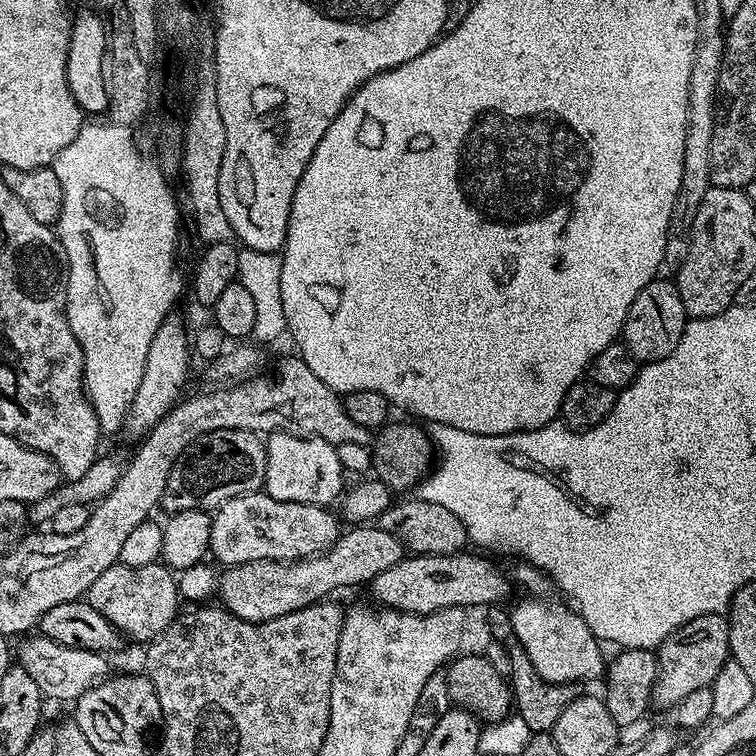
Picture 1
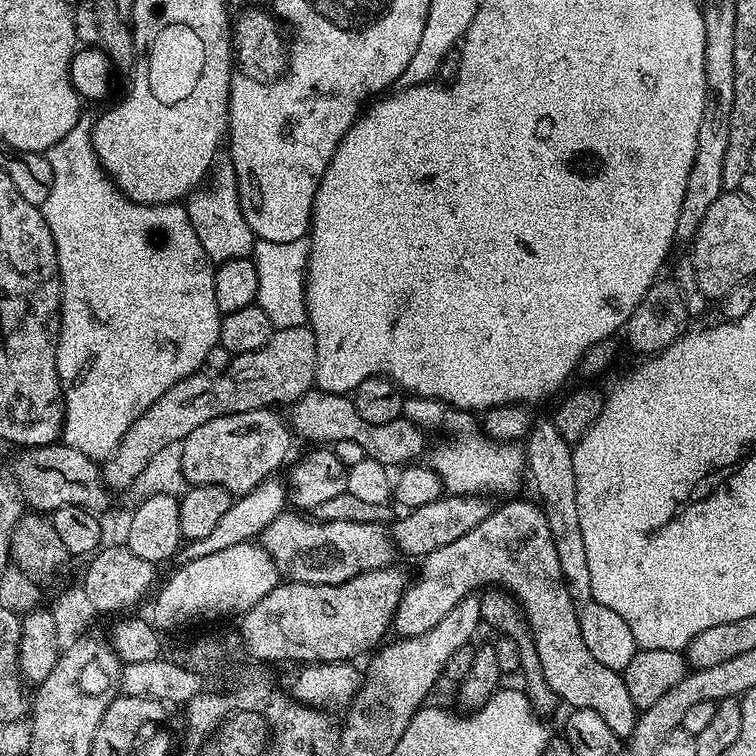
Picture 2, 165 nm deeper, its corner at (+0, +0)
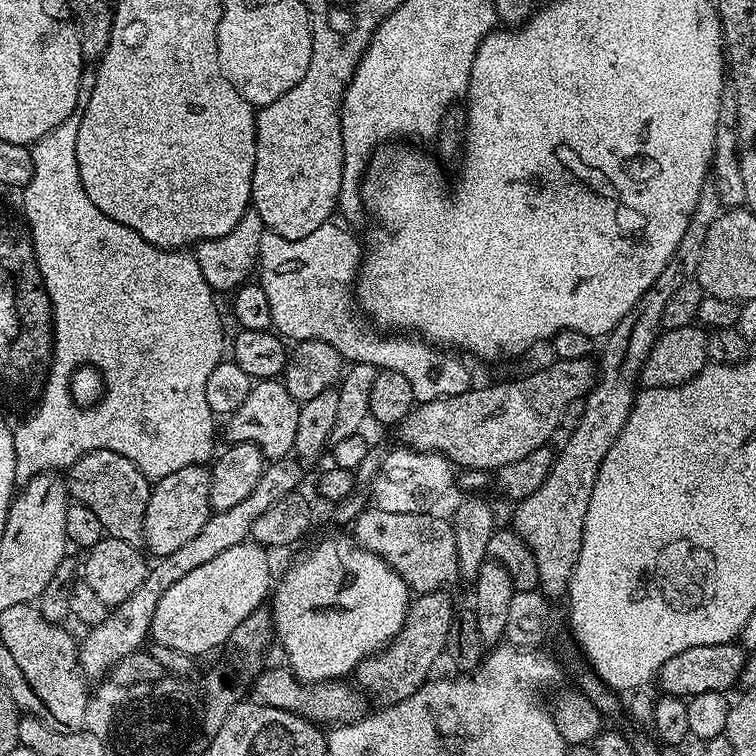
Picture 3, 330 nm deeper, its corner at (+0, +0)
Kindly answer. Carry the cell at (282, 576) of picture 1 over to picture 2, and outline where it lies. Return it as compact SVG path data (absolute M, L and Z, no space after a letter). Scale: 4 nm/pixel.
M445 494L439 500L426 502L426 506L418 506L411 509L404 517L393 519L390 525L392 543L396 545L401 553L408 556L423 558L434 550L442 550L442 546L447 546L449 542L462 538L462 534L470 534L478 522L482 522L494 510L491 499L483 495L475 496L453 496Z

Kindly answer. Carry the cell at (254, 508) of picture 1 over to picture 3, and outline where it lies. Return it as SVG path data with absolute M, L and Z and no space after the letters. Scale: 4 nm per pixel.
M368 506L355 520L354 539L386 561L407 582L413 593L439 592L447 589L447 584L457 583L460 563L451 523L445 517L443 520L432 515L431 511L390 514L390 510Z

